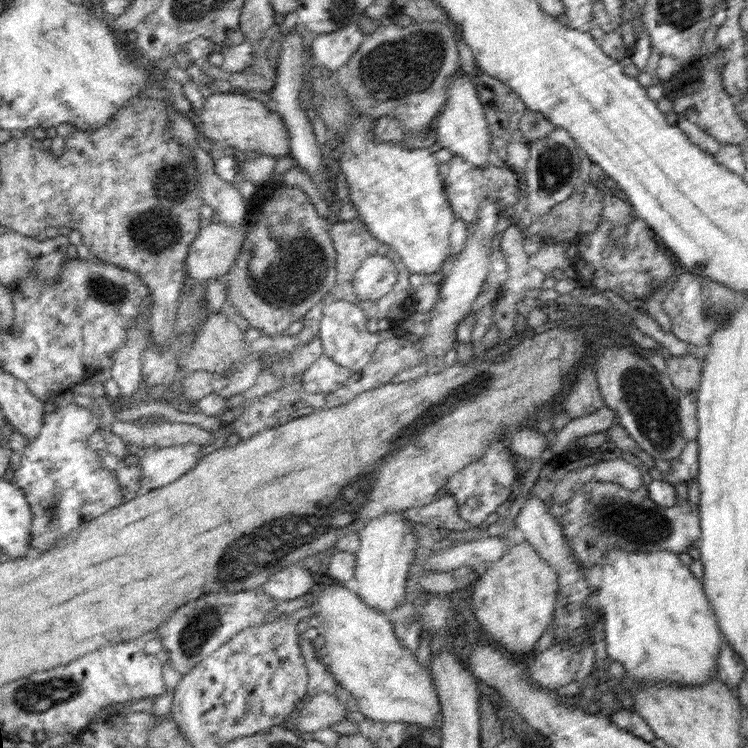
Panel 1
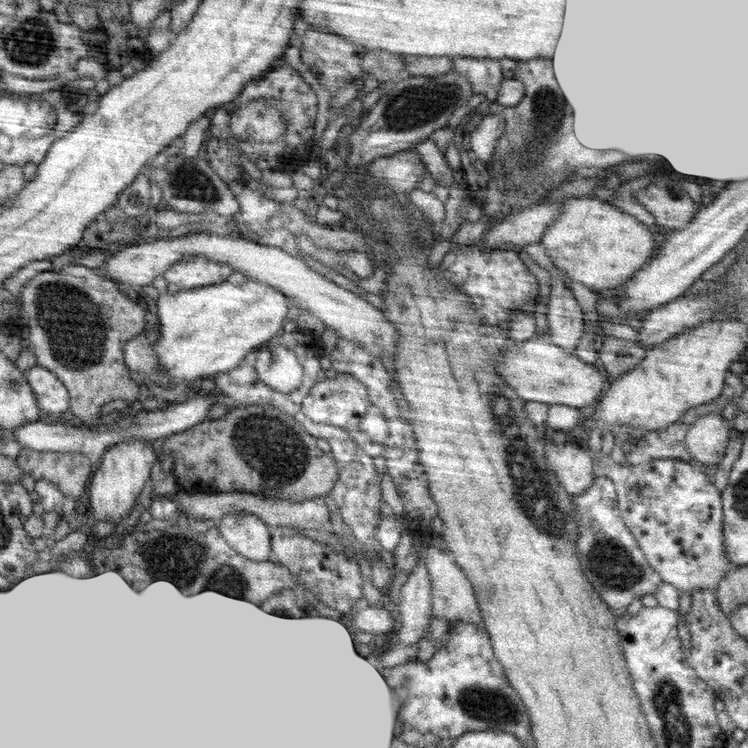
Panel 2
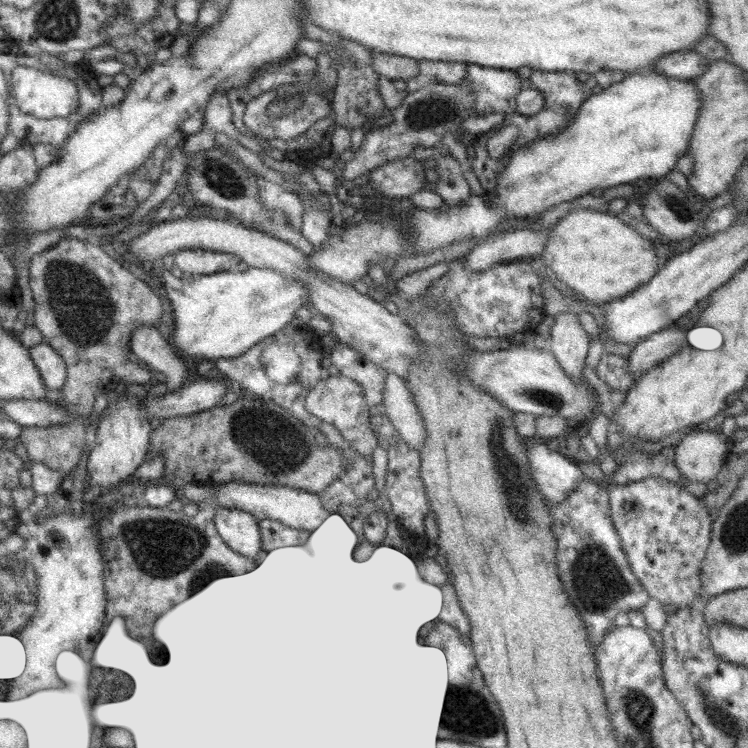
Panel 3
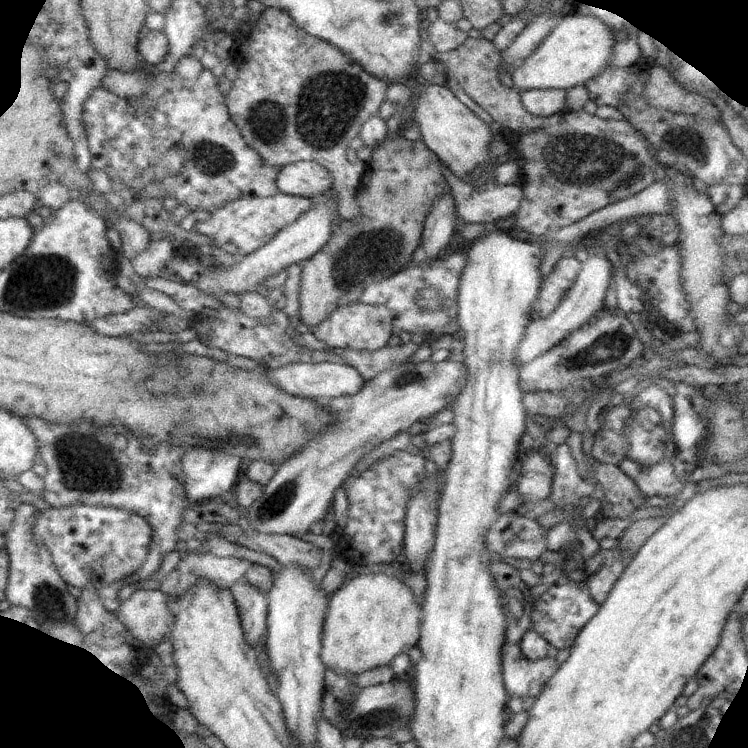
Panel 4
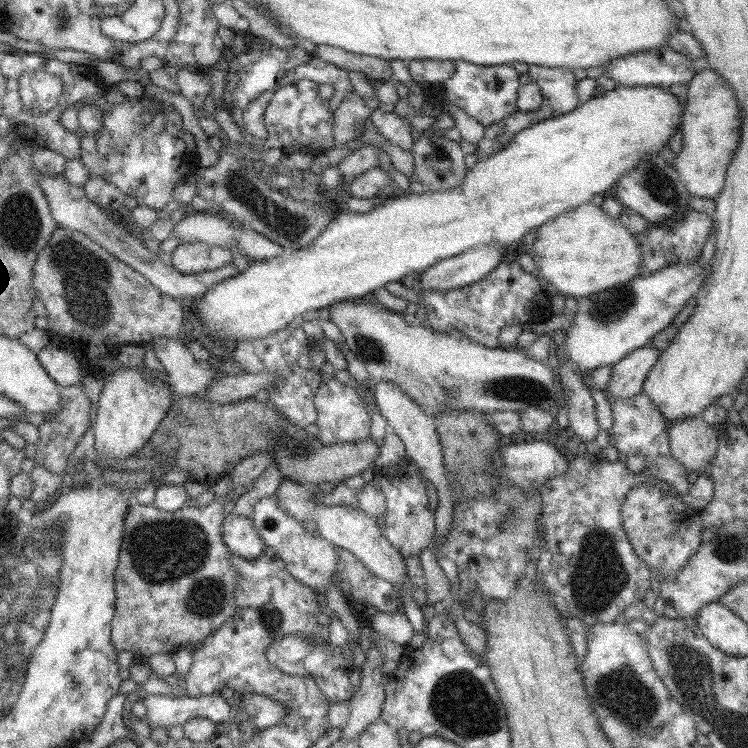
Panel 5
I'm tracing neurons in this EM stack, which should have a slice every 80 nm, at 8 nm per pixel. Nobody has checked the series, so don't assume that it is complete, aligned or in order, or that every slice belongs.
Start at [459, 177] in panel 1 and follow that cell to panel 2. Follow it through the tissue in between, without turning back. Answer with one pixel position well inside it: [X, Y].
[189, 273]

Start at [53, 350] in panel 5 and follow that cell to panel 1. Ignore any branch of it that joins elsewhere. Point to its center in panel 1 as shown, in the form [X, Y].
[330, 51]

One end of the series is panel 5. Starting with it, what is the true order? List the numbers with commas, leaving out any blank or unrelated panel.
5, 4, 3, 2, 1

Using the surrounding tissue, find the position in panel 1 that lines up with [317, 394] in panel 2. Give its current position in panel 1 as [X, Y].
[350, 319]

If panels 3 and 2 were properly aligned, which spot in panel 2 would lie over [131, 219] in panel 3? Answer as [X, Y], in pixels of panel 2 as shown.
[121, 236]

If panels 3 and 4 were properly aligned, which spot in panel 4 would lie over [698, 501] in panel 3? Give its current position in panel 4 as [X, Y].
[102, 591]

